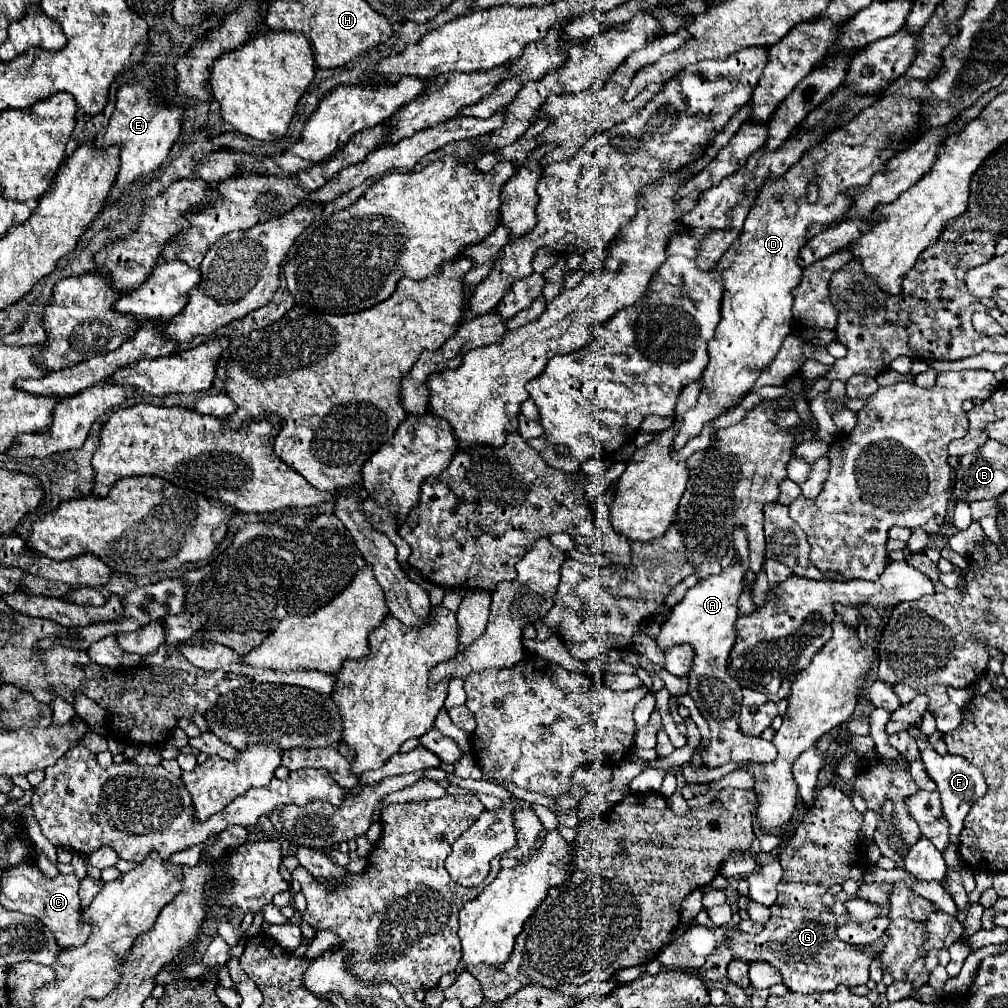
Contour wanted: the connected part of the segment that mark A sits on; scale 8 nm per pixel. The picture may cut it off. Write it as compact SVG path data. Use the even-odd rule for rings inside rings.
M741 526L733 530L733 544L739 554L739 562L727 566L721 570L717 576L709 576L699 580L693 588L687 590L685 598L671 608L669 618L661 626L661 634L657 636L657 644L661 650L687 642L695 648L695 658L693 658L693 668L691 668L691 678L689 678L689 696L695 700L701 716L707 720L709 730L711 730L711 740L701 752L701 760L709 768L723 766L727 762L743 764L749 760L755 762L773 762L777 756L777 748L763 740L761 736L747 736L741 734L739 728L739 706L741 706L741 686L727 676L727 658L733 648L733 642L737 640L735 632L735 622L739 618L739 596L745 588L743 578L749 568L749 556L747 556L747 538L743 538Z

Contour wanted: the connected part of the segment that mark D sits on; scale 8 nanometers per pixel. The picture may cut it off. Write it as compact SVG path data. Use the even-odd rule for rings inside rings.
M887 94L875 106L869 106L843 124L841 130L833 130L821 144L809 148L783 178L769 180L763 186L761 196L751 206L741 236L717 262L725 280L721 322L707 346L709 364L703 370L703 390L697 406L685 412L683 424L673 442L675 450L683 448L689 438L697 436L705 422L715 420L743 398L753 388L761 370L771 364L783 338L793 330L791 290L799 286L803 276L799 252L809 240L809 228L813 224L831 226L851 210L853 196L849 196L847 190L865 188L875 174L887 172L887 162L881 160L881 152L887 146L905 142L907 132L921 124L921 110L921 96L907 98ZM813 180L819 188L817 202L807 200L807 188Z

